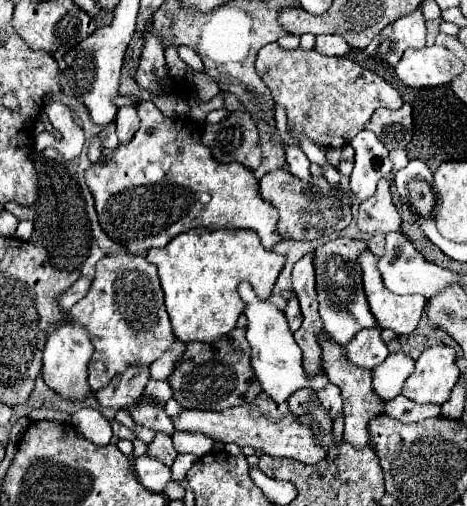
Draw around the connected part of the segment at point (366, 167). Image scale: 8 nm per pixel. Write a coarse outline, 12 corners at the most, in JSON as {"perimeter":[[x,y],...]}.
{"perimeter":[[372,131],[350,145],[350,189],[362,203],[392,171],[388,149]]}

